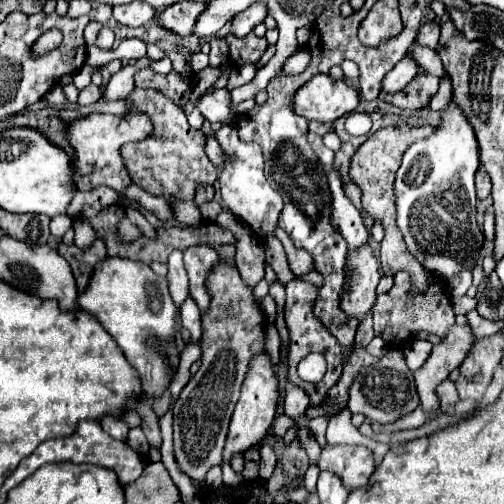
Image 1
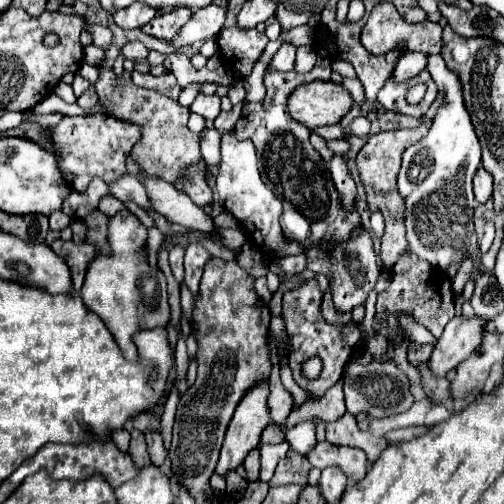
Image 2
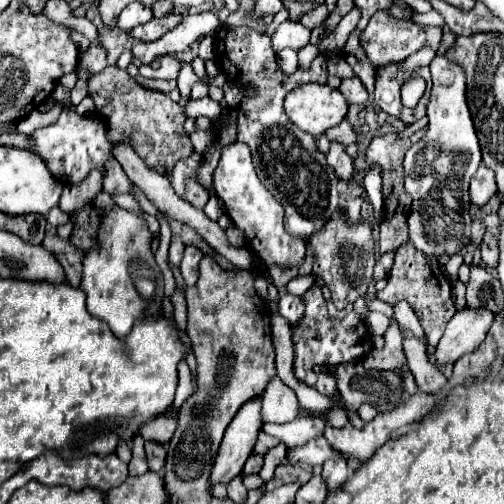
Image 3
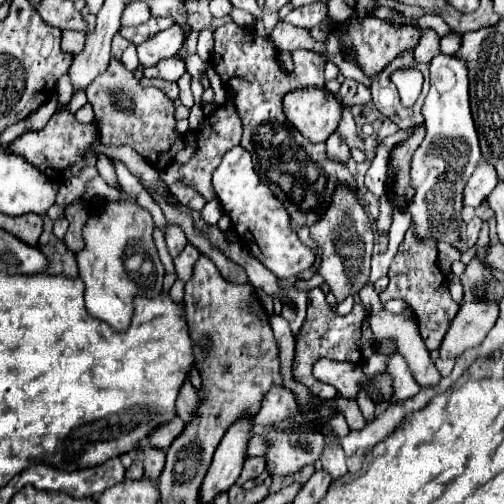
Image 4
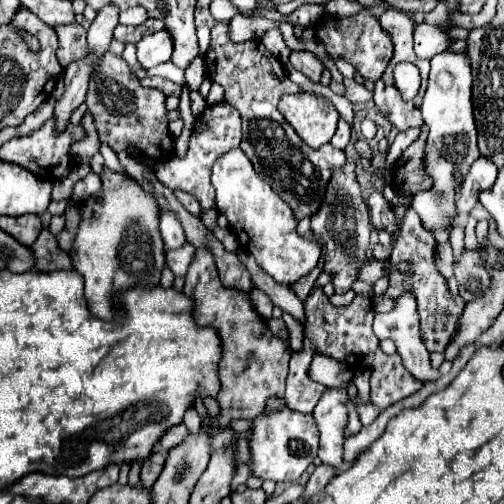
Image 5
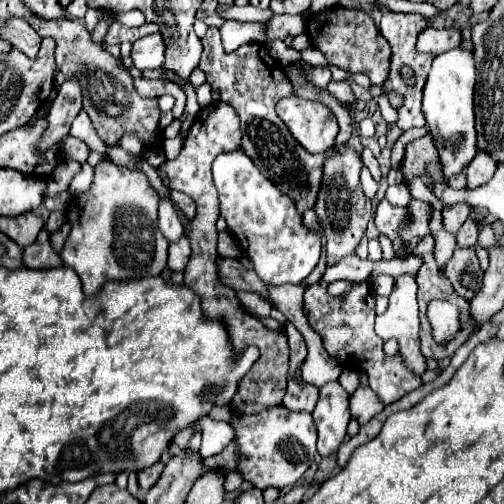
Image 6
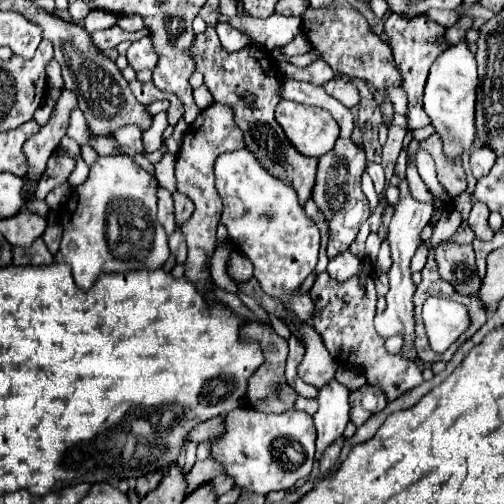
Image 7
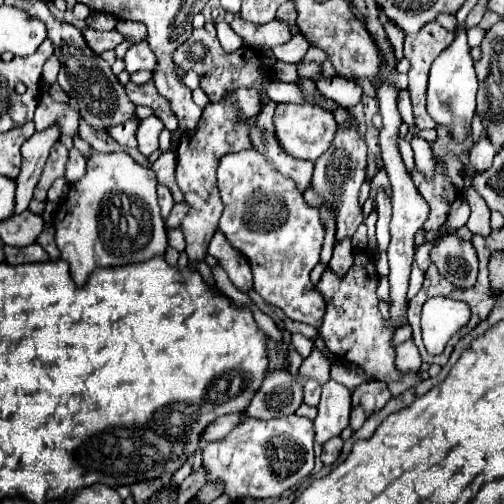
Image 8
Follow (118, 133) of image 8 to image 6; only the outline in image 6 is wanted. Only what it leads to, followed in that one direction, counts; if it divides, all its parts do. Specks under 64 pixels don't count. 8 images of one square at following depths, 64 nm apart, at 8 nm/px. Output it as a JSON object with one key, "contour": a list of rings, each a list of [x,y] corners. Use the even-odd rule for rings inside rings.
{"contour":[[[124,136],[124,138],[120,140],[120,146],[122,146],[128,154],[132,154],[132,156],[140,156],[140,154],[142,154],[142,144],[140,144],[140,140],[136,140],[136,136]]]}

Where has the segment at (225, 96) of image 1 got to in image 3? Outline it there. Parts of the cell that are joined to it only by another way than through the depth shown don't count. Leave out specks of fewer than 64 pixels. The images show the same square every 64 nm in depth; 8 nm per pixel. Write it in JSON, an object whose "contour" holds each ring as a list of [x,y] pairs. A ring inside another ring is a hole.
{"contour":[[[204,96],[204,98],[200,98],[200,100],[190,100],[188,106],[186,106],[186,114],[192,116],[192,118],[196,118],[196,116],[206,116],[206,118],[214,120],[214,118],[218,118],[220,112],[222,112],[220,104],[214,102],[212,98],[208,98],[208,96]]]}

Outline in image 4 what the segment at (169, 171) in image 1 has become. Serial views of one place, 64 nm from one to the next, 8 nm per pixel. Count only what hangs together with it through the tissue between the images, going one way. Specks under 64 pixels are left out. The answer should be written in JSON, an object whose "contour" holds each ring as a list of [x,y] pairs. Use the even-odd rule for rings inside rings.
{"contour":[[[114,60],[104,74],[96,76],[94,82],[86,88],[86,96],[94,108],[102,144],[128,144],[160,172],[172,164],[180,150],[186,148],[184,138],[176,130],[174,102],[158,88],[144,88],[120,62]]]}

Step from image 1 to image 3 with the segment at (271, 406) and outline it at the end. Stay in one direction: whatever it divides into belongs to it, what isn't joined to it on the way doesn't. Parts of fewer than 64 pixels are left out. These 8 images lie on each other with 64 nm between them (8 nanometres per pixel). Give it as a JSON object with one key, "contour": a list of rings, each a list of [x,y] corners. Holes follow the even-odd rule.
{"contour":[[[256,396],[256,400],[252,398],[244,402],[244,406],[234,416],[234,420],[228,424],[214,462],[210,484],[214,482],[226,484],[242,472],[244,462],[252,454],[264,424],[260,410],[262,410],[262,396]]]}

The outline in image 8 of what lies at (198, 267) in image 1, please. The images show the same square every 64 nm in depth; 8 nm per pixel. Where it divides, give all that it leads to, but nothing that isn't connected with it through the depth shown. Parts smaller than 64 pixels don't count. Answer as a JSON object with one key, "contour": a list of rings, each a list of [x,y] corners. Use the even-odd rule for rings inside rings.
{"contour":[[[172,228],[172,230],[168,230],[168,244],[170,244],[172,248],[176,248],[178,252],[184,252],[186,242],[184,242],[184,234],[180,232],[180,228]]]}

